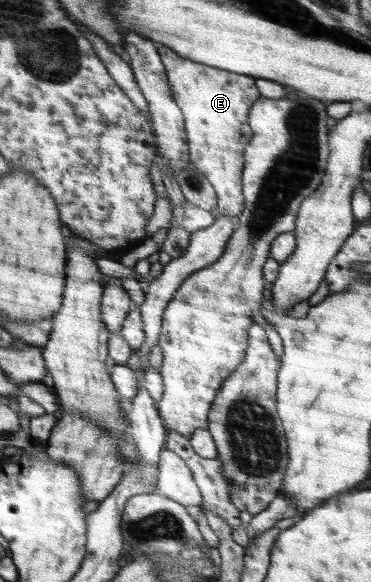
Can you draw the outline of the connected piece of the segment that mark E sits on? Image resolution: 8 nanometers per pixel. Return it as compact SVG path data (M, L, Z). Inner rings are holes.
M159 45L158 52L166 69L173 100L184 117L191 171L207 178L219 196L215 209L211 211L212 216L215 219L226 215L237 221L244 211L245 202L244 151L253 137L248 115L261 97L256 78L194 62L163 45Z

